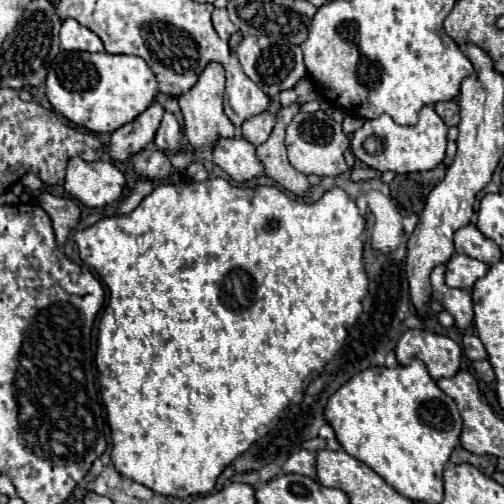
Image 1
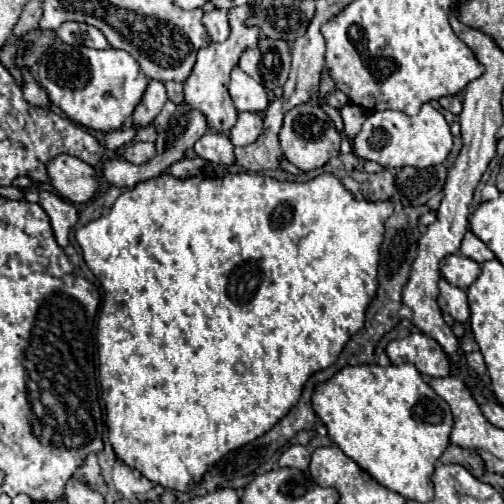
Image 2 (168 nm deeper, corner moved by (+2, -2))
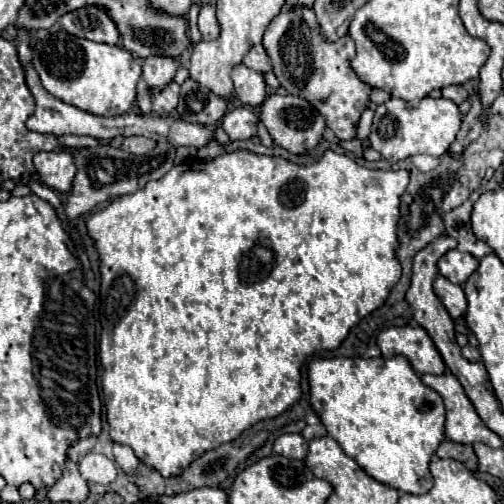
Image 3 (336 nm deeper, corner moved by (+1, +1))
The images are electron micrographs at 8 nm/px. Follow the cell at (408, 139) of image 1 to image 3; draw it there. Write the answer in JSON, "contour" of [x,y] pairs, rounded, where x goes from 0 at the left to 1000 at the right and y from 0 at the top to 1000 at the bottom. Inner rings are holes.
{"contour":[[[843,192],[831,204],[831,212],[815,212],[800,196],[772,196],[768,204],[744,216],[732,264],[732,288],[744,300],[752,300],[756,312],[764,312],[772,323],[788,323],[831,304],[875,312],[903,280],[911,252],[915,252],[915,228],[899,200],[887,200],[879,192],[875,196]]]}

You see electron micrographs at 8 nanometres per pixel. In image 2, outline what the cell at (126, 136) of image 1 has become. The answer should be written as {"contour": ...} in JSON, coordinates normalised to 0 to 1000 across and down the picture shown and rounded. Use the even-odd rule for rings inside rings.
{"contour":[[[298,159],[278,206],[270,210],[270,218],[262,226],[262,246],[266,250],[294,250],[294,246],[302,246],[302,238],[313,230],[313,222],[321,218],[329,198],[333,198],[333,190],[329,190],[325,163]]]}

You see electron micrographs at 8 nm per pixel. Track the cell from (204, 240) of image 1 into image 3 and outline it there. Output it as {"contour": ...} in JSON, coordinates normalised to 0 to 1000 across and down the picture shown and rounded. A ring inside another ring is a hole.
{"contour":[[[470,300],[435,308],[419,323],[391,319],[379,327],[347,327],[315,359],[296,359],[288,375],[232,391],[204,419],[185,423],[169,446],[196,502],[196,637],[204,649],[196,712],[204,724],[204,800],[220,871],[260,887],[284,919],[300,923],[323,946],[351,946],[403,899],[470,871],[514,835],[542,831],[589,800],[597,788],[593,760],[601,716],[633,696],[669,692],[708,637],[760,605],[796,550],[796,526],[784,510],[784,470],[792,391],[808,359],[808,339],[736,339],[708,327],[688,308],[661,300],[645,300],[637,319],[617,327],[581,327],[554,312]]]}

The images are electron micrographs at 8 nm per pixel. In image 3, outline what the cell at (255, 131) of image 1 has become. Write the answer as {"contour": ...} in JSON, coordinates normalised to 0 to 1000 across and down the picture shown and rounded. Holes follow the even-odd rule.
{"contour":[[[470,212],[442,232],[438,252],[458,272],[458,280],[478,280],[478,276],[486,280],[510,268],[510,244],[514,228],[506,228],[490,212]]]}

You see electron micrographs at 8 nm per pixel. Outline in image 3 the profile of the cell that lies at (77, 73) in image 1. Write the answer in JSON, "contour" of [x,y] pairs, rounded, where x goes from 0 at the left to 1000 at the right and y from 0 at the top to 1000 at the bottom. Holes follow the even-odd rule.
{"contour":[[[125,58],[65,89],[65,133],[77,145],[85,173],[105,192],[204,232],[252,224],[268,204],[272,165],[280,157],[280,125],[252,97],[157,77]]]}

